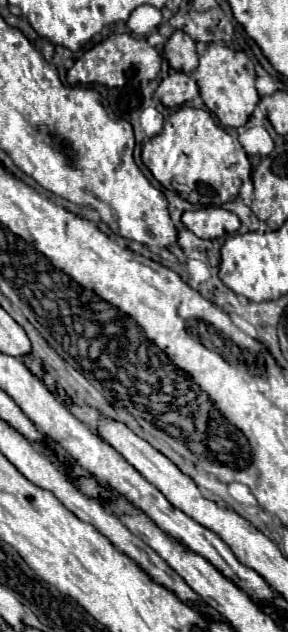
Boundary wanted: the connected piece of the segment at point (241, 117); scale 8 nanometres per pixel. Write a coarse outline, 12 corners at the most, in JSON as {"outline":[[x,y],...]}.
{"outline":[[208,44],[190,74],[224,126],[248,122],[260,96],[244,52]]}

